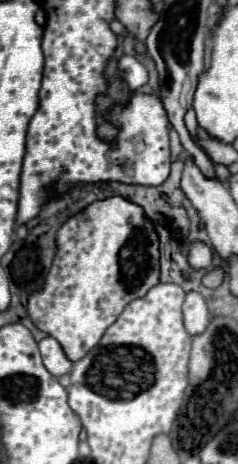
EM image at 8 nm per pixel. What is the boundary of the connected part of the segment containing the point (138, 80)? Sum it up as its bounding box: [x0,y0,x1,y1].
[118,56,148,90]

